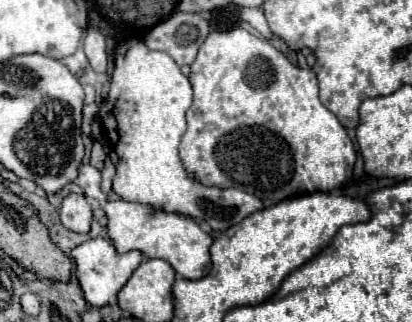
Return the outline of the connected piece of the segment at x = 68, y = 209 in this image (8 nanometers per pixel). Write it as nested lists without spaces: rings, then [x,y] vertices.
[[[70,193],[68,197],[64,197],[62,209],[60,209],[60,221],[66,229],[74,233],[88,233],[92,223],[92,209],[86,203],[86,197],[76,193]]]

